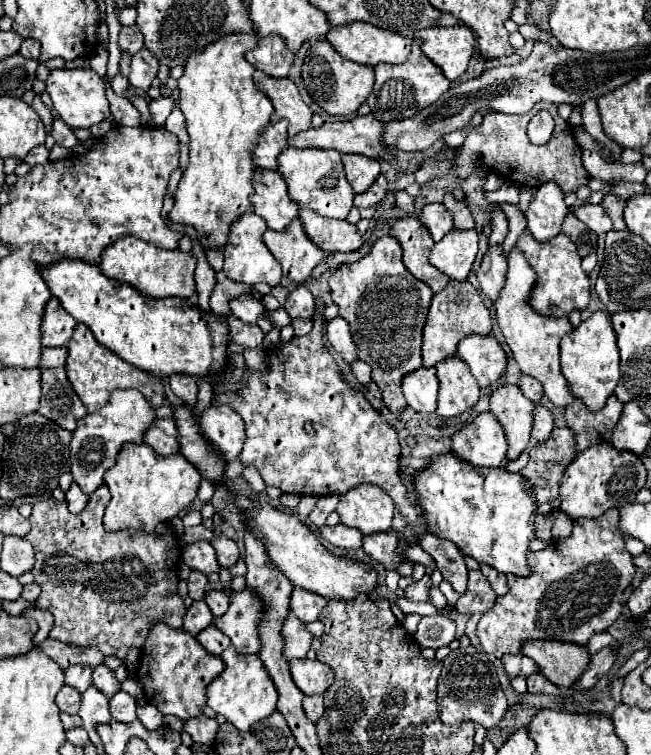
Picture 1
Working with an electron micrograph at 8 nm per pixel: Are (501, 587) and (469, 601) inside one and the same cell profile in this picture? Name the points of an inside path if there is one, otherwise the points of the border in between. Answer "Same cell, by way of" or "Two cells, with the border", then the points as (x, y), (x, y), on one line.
Two cells, with the border (479, 570), (484, 574), (484, 577), (488, 579), (490, 585), (492, 586), (492, 589), (496, 592), (497, 596)

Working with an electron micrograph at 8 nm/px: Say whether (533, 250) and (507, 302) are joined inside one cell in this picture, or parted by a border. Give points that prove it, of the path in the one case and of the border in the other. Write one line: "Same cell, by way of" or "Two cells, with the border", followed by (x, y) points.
Two cells, with the border (517, 246), (537, 275), (536, 284), (533, 284), (533, 289), (529, 292), (528, 303), (531, 310), (543, 315), (545, 318), (569, 318)

